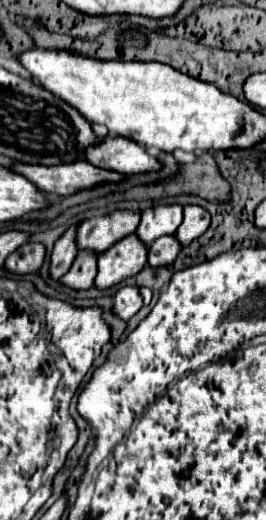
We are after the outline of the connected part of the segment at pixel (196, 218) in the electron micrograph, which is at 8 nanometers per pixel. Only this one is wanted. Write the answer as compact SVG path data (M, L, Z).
M185 206L183 224L177 228L175 238L181 246L187 246L195 238L199 238L207 228L209 228L209 212L199 206Z

